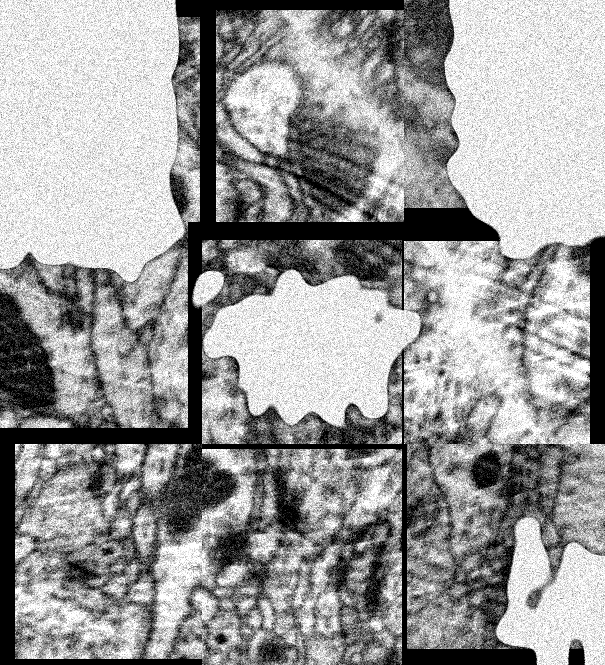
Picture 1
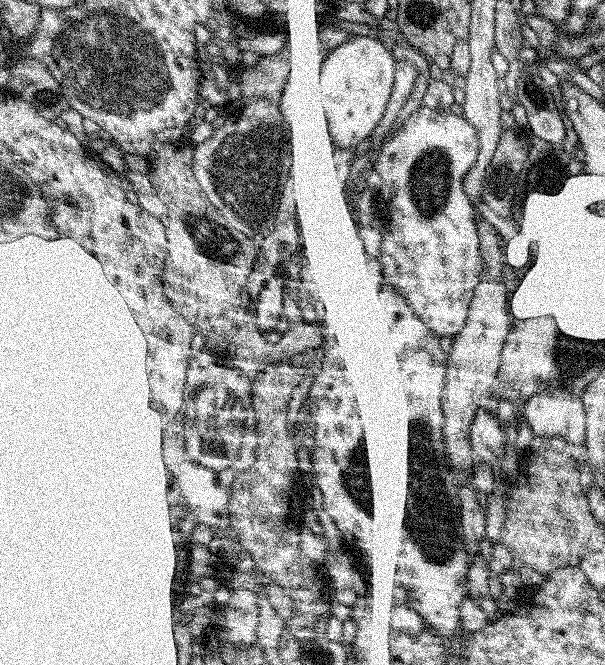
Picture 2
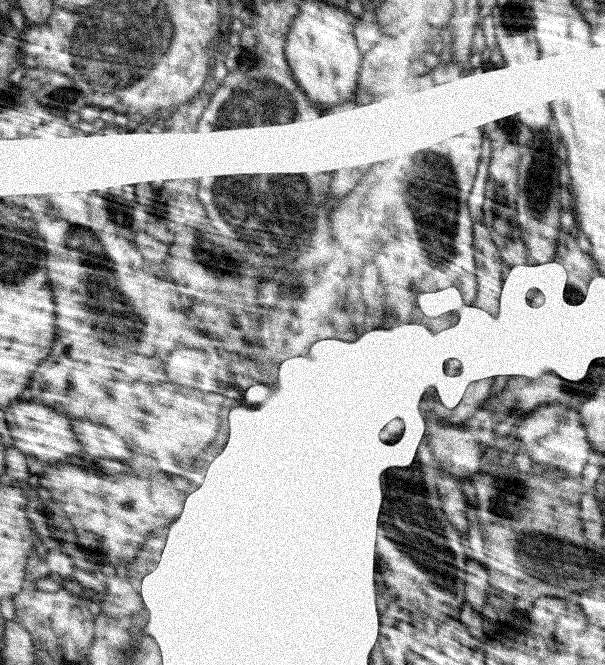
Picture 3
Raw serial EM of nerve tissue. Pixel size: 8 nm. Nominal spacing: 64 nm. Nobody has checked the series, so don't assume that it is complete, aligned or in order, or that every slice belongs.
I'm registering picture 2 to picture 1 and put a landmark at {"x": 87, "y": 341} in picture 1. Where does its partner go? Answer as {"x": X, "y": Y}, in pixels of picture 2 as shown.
{"x": 512, "y": 326}

